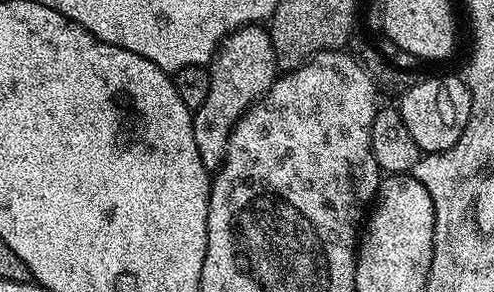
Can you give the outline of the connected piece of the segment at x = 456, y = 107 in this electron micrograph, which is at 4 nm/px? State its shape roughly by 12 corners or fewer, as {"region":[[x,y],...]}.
{"region":[[461,77],[415,81],[401,112],[422,154],[460,140],[470,115]]}

